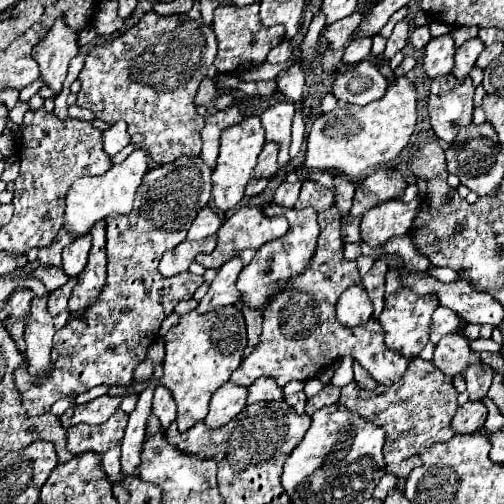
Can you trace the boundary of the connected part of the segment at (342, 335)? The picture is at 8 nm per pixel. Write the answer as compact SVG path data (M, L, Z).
M307 180L301 186L299 200L295 208L315 208L317 222L319 222L319 240L315 256L311 258L305 272L285 290L275 294L271 300L271 310L263 314L263 332L255 350L239 364L239 368L231 374L231 382L239 386L249 386L259 376L275 378L279 386L285 386L291 380L311 380L323 368L331 366L333 362L351 356L357 360L378 384L393 384L401 379L409 360L399 358L399 354L391 352L383 342L383 328L379 322L369 320L363 326L347 330L335 322L335 302L339 294L355 284L361 282L357 264L343 258L343 240L339 234L341 228L341 214L335 206L335 196L331 190L321 186L315 180Z

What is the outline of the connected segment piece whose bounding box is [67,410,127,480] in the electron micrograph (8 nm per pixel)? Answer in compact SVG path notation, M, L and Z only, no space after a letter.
M117 410L107 422L99 426L75 424L67 430L67 448L73 454L95 452L101 456L101 468L107 480L123 480L121 470L121 440L127 426L127 414Z

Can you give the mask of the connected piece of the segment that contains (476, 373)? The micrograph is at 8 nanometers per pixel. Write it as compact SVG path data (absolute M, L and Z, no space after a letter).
M485 366L485 368L469 368L467 374L465 374L467 382L467 394L469 394L469 400L475 402L475 400L481 400L485 398L489 386L491 386L491 378L493 378L493 372L491 372L491 366Z

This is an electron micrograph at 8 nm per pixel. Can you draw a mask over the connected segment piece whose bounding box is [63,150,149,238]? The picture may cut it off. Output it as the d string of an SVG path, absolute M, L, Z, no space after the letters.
M133 150L121 164L113 164L105 174L85 176L77 180L67 192L67 210L65 210L63 228L77 238L87 234L95 222L105 220L109 214L129 214L133 210L135 192L141 186L145 172L149 170L147 162L149 158L145 150Z

